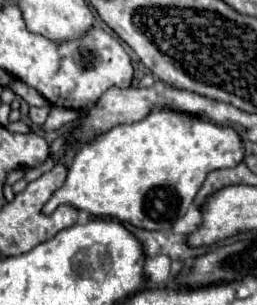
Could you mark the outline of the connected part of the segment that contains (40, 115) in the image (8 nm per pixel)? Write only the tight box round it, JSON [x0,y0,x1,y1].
[30,105,50,127]

